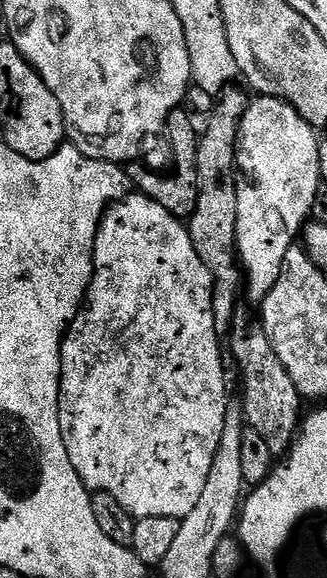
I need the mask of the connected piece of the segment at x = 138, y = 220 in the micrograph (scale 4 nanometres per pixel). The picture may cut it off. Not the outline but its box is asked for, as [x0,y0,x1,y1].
[58,193,228,521]

